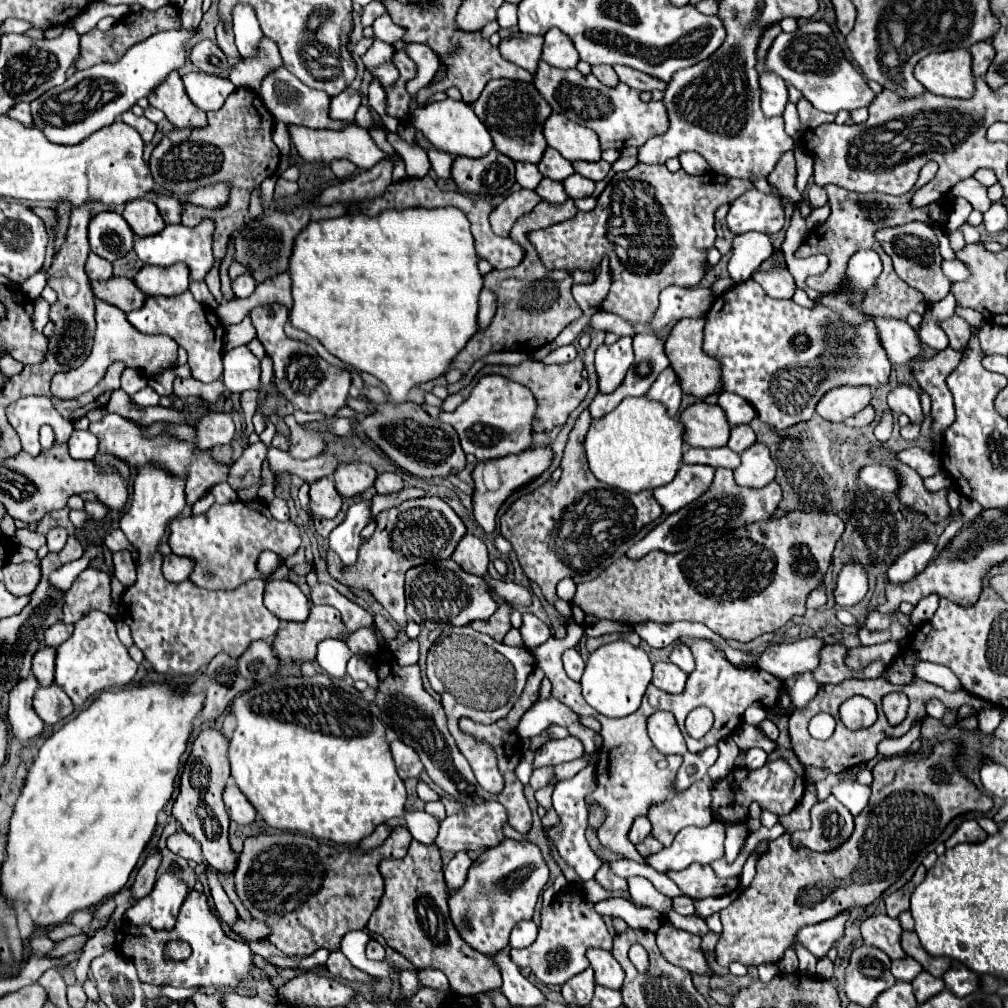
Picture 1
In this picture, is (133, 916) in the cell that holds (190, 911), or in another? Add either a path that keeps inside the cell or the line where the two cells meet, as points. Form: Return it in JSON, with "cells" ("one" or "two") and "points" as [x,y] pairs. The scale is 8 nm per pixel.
{"cells":"two","points":[[136,926],[152,926],[156,930],[173,929],[179,915],[179,910],[190,891]]}

